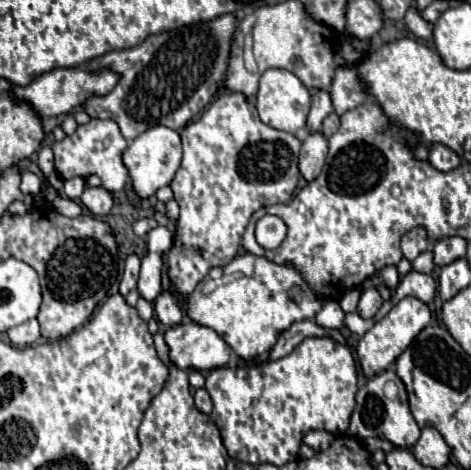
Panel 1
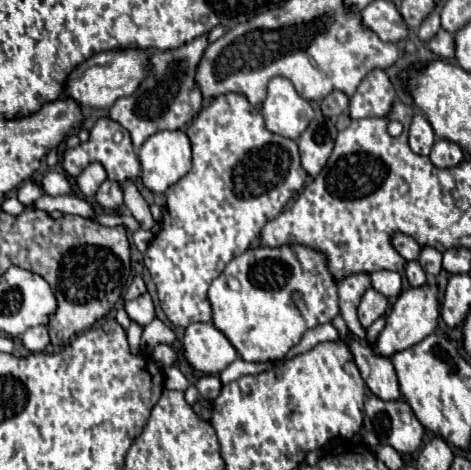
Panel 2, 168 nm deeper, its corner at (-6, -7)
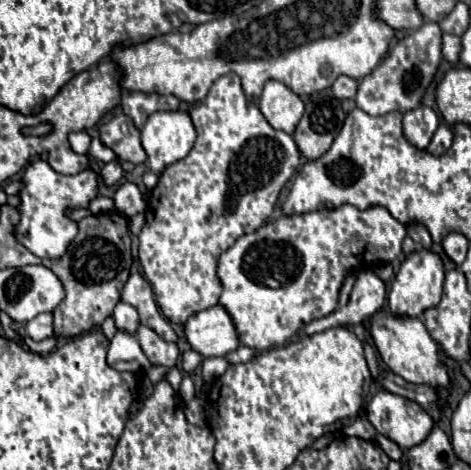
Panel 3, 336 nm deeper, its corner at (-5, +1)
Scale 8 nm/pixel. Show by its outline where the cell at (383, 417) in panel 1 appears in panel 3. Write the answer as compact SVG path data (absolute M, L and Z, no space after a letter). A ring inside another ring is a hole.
M387 390L377 392L367 404L367 420L403 450L421 444L433 428L433 418L417 402Z

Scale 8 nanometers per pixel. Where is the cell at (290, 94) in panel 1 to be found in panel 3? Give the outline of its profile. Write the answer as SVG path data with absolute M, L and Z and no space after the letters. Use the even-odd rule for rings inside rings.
M269 80L265 84L259 108L275 130L283 130L287 134L293 134L303 116L303 102L299 96L277 80Z

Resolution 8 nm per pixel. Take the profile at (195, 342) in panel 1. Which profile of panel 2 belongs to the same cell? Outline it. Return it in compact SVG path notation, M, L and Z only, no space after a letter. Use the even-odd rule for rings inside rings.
M212 322L190 324L184 332L182 348L186 362L194 370L214 376L228 368L238 356L230 340Z

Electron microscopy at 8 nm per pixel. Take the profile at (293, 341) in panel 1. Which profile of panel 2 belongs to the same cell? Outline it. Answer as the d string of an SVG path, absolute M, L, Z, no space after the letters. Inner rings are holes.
M346 338L346 344L356 360L356 366L366 386L382 400L398 400L402 394L392 362L384 356L376 356L368 344L362 344L354 338Z

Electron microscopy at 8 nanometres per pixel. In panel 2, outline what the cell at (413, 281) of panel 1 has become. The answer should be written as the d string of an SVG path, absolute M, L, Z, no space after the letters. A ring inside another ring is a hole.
M408 262L406 264L406 278L408 278L410 288L420 288L420 284L428 284L426 274L424 274L424 270L418 262Z

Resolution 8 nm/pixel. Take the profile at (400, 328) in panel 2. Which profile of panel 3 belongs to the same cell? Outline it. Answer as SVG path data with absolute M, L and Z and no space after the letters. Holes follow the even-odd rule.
M425 248L413 250L399 266L399 272L395 274L395 280L391 284L389 292L389 308L393 314L407 314L407 316L421 316L423 310L433 308L441 300L441 290L443 290L443 262L441 258Z

